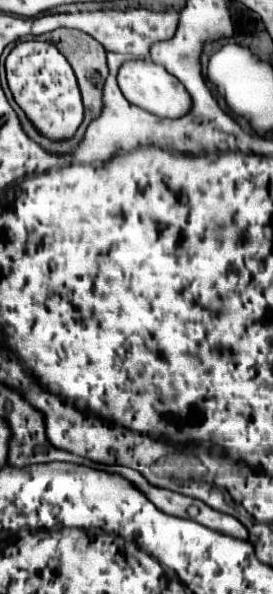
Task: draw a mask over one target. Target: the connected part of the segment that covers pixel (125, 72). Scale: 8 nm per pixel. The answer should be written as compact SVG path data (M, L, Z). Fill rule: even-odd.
M128 60L122 64L118 72L118 86L128 102L140 106L146 112L152 112L160 118L180 118L180 114L188 112L190 96L184 86L162 66L152 60Z

